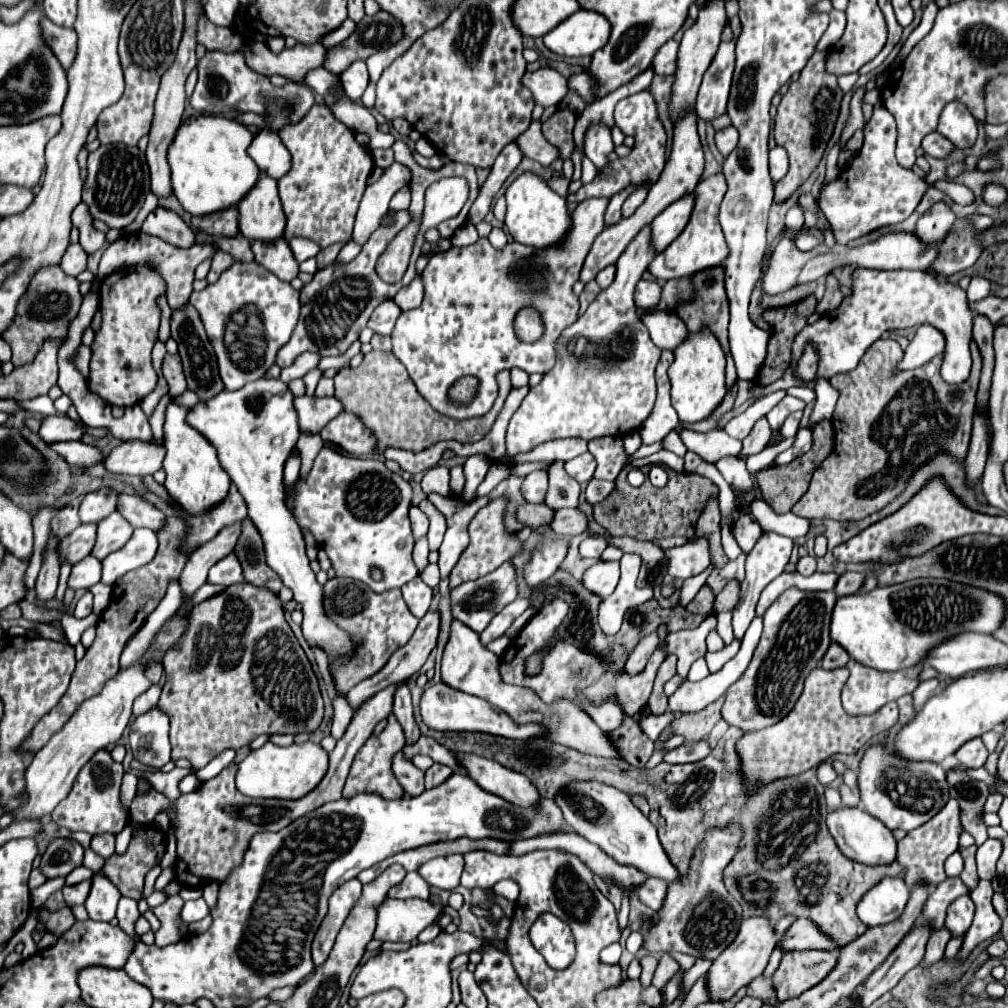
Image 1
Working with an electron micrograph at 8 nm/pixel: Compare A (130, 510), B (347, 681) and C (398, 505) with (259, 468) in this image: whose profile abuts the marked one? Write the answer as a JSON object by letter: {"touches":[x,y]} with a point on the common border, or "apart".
{"A":"apart","B":{"touches":[336,624]},"C":{"touches":[290,511]}}

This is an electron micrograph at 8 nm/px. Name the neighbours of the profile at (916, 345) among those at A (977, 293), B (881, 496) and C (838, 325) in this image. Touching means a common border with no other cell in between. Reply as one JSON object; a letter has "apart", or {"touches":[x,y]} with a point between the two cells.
{"A":"apart","B":{"touches":[915,367]},"C":{"touches":[940,331]}}

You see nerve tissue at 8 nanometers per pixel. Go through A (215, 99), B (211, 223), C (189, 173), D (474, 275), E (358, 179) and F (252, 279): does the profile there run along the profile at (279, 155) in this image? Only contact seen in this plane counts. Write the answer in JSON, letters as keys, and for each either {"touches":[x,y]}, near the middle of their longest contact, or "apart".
{"A":{"touches":[271,131]},"B":"apart","C":{"touches":[252,157]},"D":"apart","E":{"touches":[288,151]},"F":"apart"}

